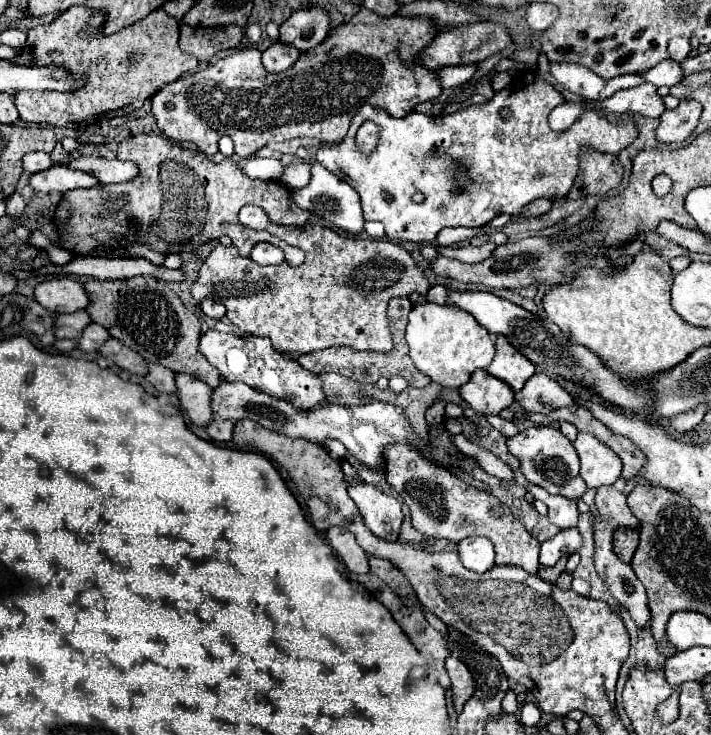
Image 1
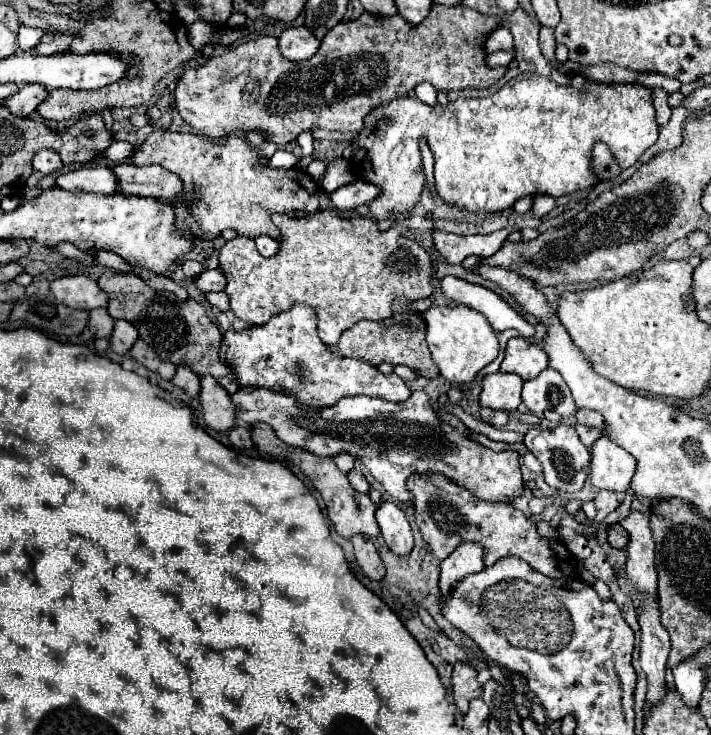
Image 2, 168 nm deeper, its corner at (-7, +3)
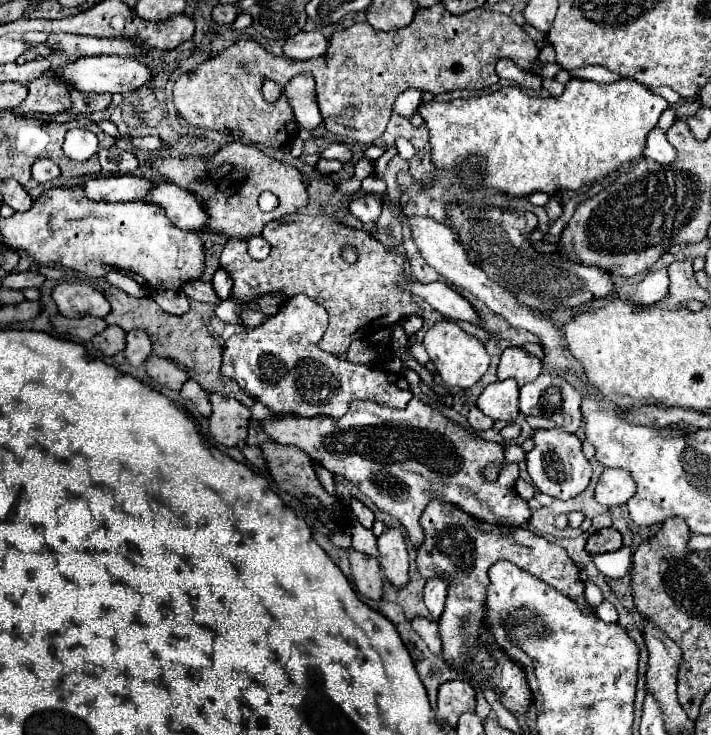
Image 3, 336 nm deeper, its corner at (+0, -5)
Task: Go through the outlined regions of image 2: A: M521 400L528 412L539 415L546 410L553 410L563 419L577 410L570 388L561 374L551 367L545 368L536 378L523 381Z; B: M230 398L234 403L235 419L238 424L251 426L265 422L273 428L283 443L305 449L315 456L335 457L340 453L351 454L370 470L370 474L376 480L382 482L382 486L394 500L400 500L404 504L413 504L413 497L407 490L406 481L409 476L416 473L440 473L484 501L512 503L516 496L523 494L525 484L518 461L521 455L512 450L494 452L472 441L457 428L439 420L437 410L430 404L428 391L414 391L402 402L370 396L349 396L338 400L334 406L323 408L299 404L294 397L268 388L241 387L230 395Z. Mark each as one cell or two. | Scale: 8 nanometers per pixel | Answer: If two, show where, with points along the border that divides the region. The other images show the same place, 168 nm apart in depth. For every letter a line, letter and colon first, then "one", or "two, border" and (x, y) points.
A: one
B: one

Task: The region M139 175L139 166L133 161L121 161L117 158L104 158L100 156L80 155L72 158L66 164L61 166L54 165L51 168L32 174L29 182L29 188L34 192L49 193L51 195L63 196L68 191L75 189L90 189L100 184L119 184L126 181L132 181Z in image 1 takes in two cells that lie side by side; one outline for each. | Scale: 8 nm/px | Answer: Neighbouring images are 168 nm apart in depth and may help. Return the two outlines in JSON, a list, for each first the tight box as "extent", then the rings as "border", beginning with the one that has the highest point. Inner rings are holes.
[{"extent":[66,155,139,184],"border":[[[80,155],[66,162],[66,166],[86,171],[98,179],[99,184],[119,184],[132,181],[139,175],[139,166],[133,161],[121,161],[117,158]]]},{"extent":[28,164,100,197],"border":[[[53,164],[45,171],[32,174],[28,182],[31,191],[49,193],[59,197],[71,190],[90,189],[100,185],[94,175],[86,171],[75,170],[66,164],[61,164],[61,166]]]}]

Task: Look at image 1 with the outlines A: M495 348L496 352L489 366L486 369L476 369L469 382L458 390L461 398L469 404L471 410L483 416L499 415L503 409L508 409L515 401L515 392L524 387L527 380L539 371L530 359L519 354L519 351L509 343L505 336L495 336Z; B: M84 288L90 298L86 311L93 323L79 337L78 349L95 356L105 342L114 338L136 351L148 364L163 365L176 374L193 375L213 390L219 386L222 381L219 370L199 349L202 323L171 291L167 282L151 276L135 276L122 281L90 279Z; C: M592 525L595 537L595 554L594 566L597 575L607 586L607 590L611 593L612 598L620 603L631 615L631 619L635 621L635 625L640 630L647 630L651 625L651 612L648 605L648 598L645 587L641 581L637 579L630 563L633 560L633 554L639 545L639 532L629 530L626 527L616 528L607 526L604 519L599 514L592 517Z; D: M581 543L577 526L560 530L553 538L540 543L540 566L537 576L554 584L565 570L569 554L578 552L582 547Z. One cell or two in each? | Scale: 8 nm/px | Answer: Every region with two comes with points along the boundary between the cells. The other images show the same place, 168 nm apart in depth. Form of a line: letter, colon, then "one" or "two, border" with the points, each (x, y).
A: two, border (486, 369), (490, 374), (504, 380), (514, 392)
B: two, border (93, 323), (102, 324), (112, 337)
C: two, border (617, 528), (611, 535), (611, 547), (624, 562), (629, 564)
D: two, border (568, 554), (565, 553), (552, 566), (540, 565)

